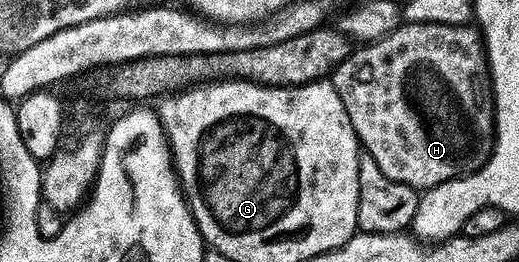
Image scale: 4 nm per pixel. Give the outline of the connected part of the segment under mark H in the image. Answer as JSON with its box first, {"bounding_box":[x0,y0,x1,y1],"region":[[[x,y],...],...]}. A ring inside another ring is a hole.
{"bounding_box":[330,23,495,192],"region":[[[405,23],[383,40],[369,43],[359,47],[335,69],[330,81],[335,91],[342,97],[342,104],[350,115],[351,124],[357,136],[360,138],[361,147],[374,158],[376,164],[384,176],[402,185],[408,185],[416,191],[427,192],[448,183],[452,179],[461,178],[480,170],[488,163],[489,156],[495,146],[495,109],[492,100],[486,91],[487,77],[486,51],[483,46],[483,37],[472,26],[448,26],[448,25],[414,25]]]}

